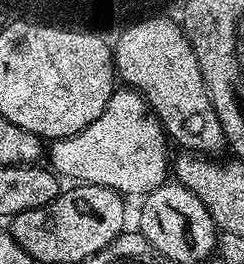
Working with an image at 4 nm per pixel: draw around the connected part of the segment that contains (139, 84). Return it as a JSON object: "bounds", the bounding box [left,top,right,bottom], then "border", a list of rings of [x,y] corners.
{"bounds":[112,16,227,156],"border":[[[145,16],[134,21],[117,38],[112,47],[113,65],[126,87],[136,90],[148,102],[156,114],[166,135],[181,145],[185,152],[217,156],[227,143],[223,124],[215,116],[203,72],[199,72],[199,60],[187,40],[184,30],[169,18]]]}

